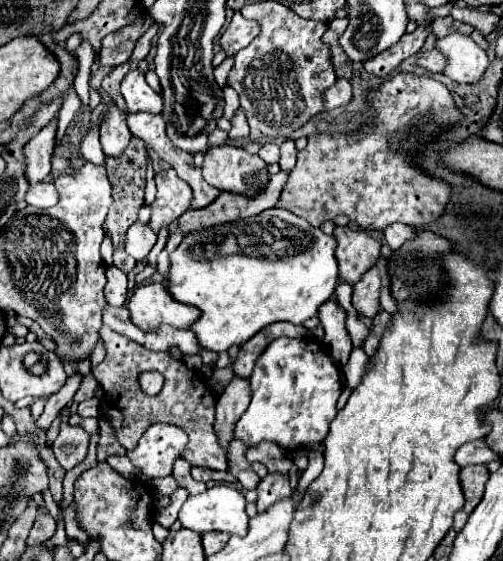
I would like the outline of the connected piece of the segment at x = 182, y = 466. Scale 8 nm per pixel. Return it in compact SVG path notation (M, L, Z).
M178 458L174 462L174 468L172 468L172 476L174 480L178 482L178 486L186 488L190 494L200 494L206 490L206 484L204 482L196 482L192 476L190 476L190 464L182 458Z

